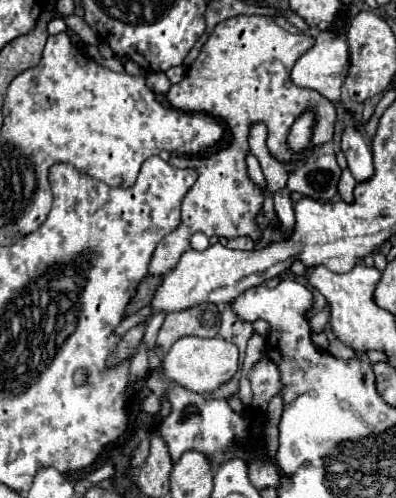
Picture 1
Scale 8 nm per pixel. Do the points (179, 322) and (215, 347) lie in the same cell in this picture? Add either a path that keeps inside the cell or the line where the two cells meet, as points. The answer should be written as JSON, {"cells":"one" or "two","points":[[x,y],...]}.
{"cells":"two","points":[[162,361],[171,349],[171,346],[179,338],[184,338],[185,336],[214,338],[218,336]]}

